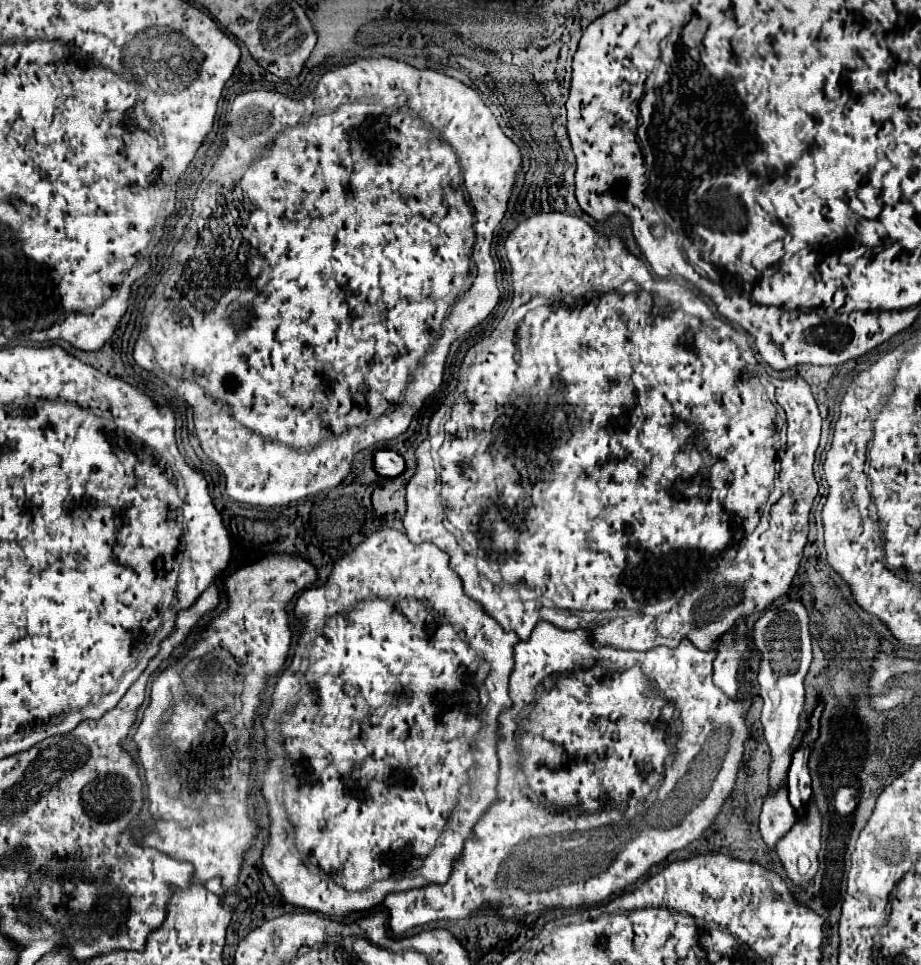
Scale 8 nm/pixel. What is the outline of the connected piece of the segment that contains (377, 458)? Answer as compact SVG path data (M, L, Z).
M381 449L373 455L373 465L375 465L375 473L379 473L381 477L397 477L405 469L403 457L387 449Z

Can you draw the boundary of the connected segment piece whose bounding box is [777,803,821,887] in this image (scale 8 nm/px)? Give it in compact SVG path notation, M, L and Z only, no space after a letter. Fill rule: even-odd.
M811 803L807 817L797 817L797 823L793 829L787 833L777 843L777 853L783 863L783 869L787 871L787 877L797 885L797 887L807 887L815 873L817 873L817 853L819 853L819 831L821 831L821 819L817 807ZM807 857L811 861L811 869L807 875L799 873L799 859Z

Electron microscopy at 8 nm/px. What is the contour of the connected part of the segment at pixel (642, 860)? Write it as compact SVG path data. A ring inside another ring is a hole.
M541 621L541 623L537 623L537 627L535 627L535 629L533 629L533 633L531 633L531 637L529 637L529 641L519 641L519 643L517 643L517 645L515 645L515 669L513 669L513 675L511 675L511 687L509 687L509 693L511 693L511 699L513 699L513 701L523 701L523 705L527 705L527 709L529 709L529 707L531 707L531 705L533 705L533 703L535 703L535 689L537 689L537 687L539 687L539 685L541 685L541 683L543 683L543 679L545 679L545 677L547 677L547 675L551 675L551 673L559 673L559 675L561 675L561 673L571 673L571 675L561 675L561 677L549 677L549 679L547 679L547 681L545 681L545 687L543 687L543 693L541 693L541 695L539 695L539 701L537 701L537 703L535 703L535 705L533 705L533 707L531 707L531 713L529 713L529 719L525 719L525 721L523 721L523 737L521 737L521 751L523 751L523 753L525 753L525 767L523 767L523 769L525 769L525 775L527 775L527 781L529 781L529 787L531 787L531 789L533 789L533 791L535 791L535 793L537 793L537 797L539 797L539 803L541 803L541 805L539 805L539 803L537 803L537 801L531 801L531 791L529 791L529 787L527 787L527 783L525 783L525 777L523 777L523 773L521 773L521 771L519 771L519 765L517 765L517 763L519 763L519 761L515 761L515 759L511 759L511 757L509 757L509 753L507 753L507 743L501 743L501 749L499 749L499 757L501 757L501 773L499 773L499 801L497 801L497 803L495 803L495 805L493 805L493 807L491 807L491 809L489 809L489 811L487 811L487 813L485 813L485 815L483 815L483 819L481 819L481 821L479 821L479 823L477 823L477 825L475 825L475 837L473 837L473 839L469 839L469 841L467 841L467 843L465 843L465 851L463 851L463 859L461 859L461 861L457 861L457 863L455 863L455 867L453 867L453 873L451 873L451 877L449 877L449 881L447 881L447 883L445 883L445 885L427 885L427 887L423 887L423 889L411 889L411 891L405 891L405 893L391 893L391 895L387 895L387 897L385 897L385 901L383 901L383 905L385 905L385 909L387 909L387 913L389 913L389 927L391 927L391 931L393 931L393 935L397 935L397 937L401 937L401 935L405 935L405 933L407 933L407 931L409 931L409 929L413 929L413 927L417 927L417 925L425 925L425 923L431 923L431 921L437 921L437 919L463 919L463 917L469 917L469 915L471 915L471 913L475 913L475 911L477 911L477 909L481 909L481 907L483 907L483 903L495 903L495 905L497 905L497 907L499 907L499 917L503 917L503 919L511 919L511 917L523 917L523 915L525 915L525 913L535 913L535 911L543 911L543 909L547 909L547 907L579 907L579 905L591 905L591 903L599 903L599 901L605 901L605 899L607 899L607 897L611 897L611 895L613 895L613 893L619 893L619 891L623 891L623 889L627 889L627 887L629 887L629 885L633 885L633 883L635 883L635 881L637 881L637 879L639 879L639 877L641 877L641 875L645 875L645 873L647 873L647 871L649 871L649 869L651 869L651 867L653 867L653 865L657 865L657 863L661 863L661 861L663 861L663 859L665 859L665 857L667 857L667 855L669 855L669 853L673 853L673 851L677 851L677 849L683 849L683 847L685 847L685 845L689 845L689 843L691 843L691 841L695 841L695 839L699 839L699 837L701 837L701 835L703 835L703 831L707 831L707 829L709 829L709 827L711 827L711 823L713 823L713 819L715 819L715 817L717 817L717 813L719 813L719 811L721 811L721 805L723 805L723 803L725 803L725 799L727 799L727 797L731 797L731 789L733 789L733 783L735 783L735 779L737 779L737 769L739 769L739 763L741 763L741 759L743 759L743 743L745 743L745 739L747 739L747 725L745 725L745 713L747 713L747 709L749 709L749 703L751 703L751 697L753 697L753 691L751 691L751 689L747 689L747 691L745 691L745 693L743 693L743 697L741 697L741 699L729 699L729 697L727 697L727 695L725 695L725 693L721 693L721 689L717 689L717 687L715 687L715 685L713 685L713 681L711 681L711 675L713 675L713 667L711 667L711 663L713 663L713 659L715 659L715 655L717 655L717 643L715 643L715 647L713 647L713 649L711 649L711 651L705 651L705 653L703 653L703 651L701 651L701 649L697 649L697 647L695 647L695 645L693 645L693 643L691 643L691 641L689 641L689 639L683 639L683 641L681 641L681 645L679 645L679 647L675 647L675 649L669 649L669 647L655 647L655 649L651 649L651 651L645 651L645 653L639 653L639 651L619 651L619 649L613 649L613 647L601 647L601 649L595 649L595 647L593 647L593 645L591 645L591 643L589 643L589 641L591 641L591 639L589 639L589 633L587 633L587 631L583 631L583 629L577 629L577 631L563 631L563 629L559 629L559 627L555 627L555 625L551 625L551 623L547 623L547 621L545 621L545 623L543 623L543 621ZM615 665L649 665L649 667L651 667L651 675L649 675L649 681L651 681L651 683L657 683L657 685L659 685L659 687L665 687L665 689L663 689L663 691L667 691L667 693L661 693L661 695L663 695L663 697L667 697L667 695L669 695L669 697L667 697L667 699L663 699L663 697L661 697L661 695L657 695L657 693L655 693L655 691L653 691L653 687L651 687L651 683L649 683L649 681L647 681L647 679L645 679L645 675L643 675L643 673L641 673L641 671L639 671L639 667L633 667L633 669L629 669L629 671L627 671L627 675L625 675L625 673L615 673L615 669L613 669L613 667L615 667ZM659 707L663 707L663 708L662 708L662 710L661 710L661 712L660 712L660 717L659 717L659 719L651 719L651 717L653 717L653 713L659 713ZM545 805L555 805L555 807L567 807L567 809L571 809L571 813L559 813L559 809L547 809L547 807L545 807ZM637 823L661 823L661 825L653 825L653 827L649 827L649 825L645 825L645 827L641 827L641 831L637 831Z

